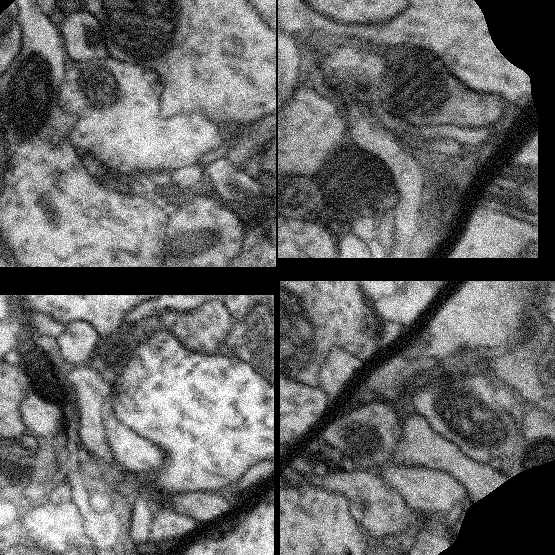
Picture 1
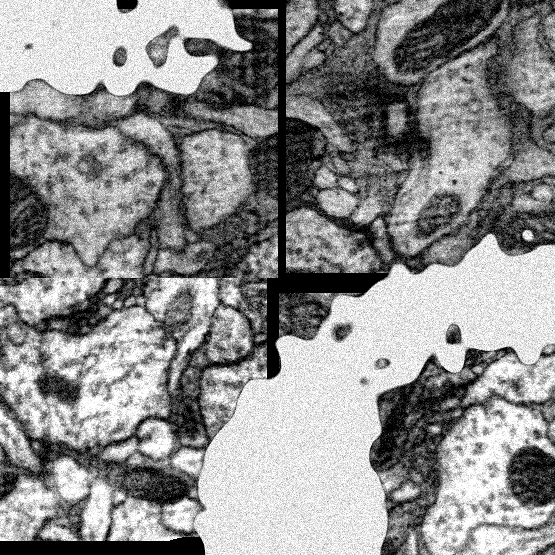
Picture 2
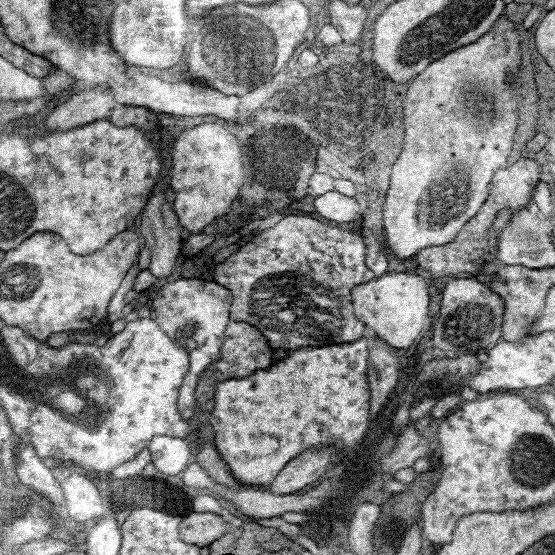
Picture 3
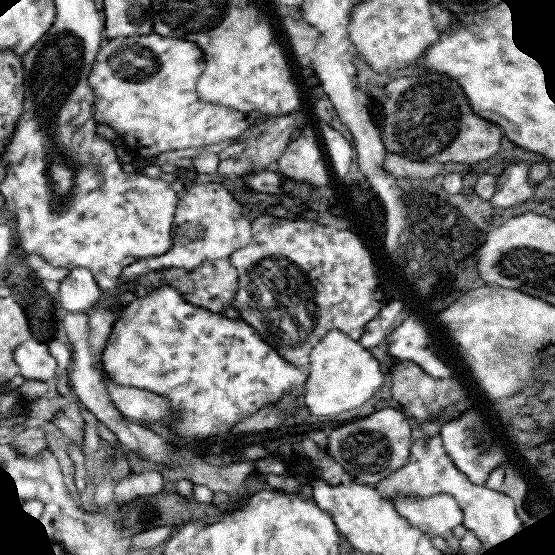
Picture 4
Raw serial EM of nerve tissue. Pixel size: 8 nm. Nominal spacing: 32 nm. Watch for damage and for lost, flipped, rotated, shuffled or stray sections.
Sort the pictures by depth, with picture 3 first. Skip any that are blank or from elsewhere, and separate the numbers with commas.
3, 4, 2, 1

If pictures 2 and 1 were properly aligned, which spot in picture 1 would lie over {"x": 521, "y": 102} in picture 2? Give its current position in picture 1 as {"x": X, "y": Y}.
{"x": 554, "y": 322}

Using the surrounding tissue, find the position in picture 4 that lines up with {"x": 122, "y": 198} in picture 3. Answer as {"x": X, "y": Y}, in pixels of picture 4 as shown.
{"x": 269, "y": 93}

